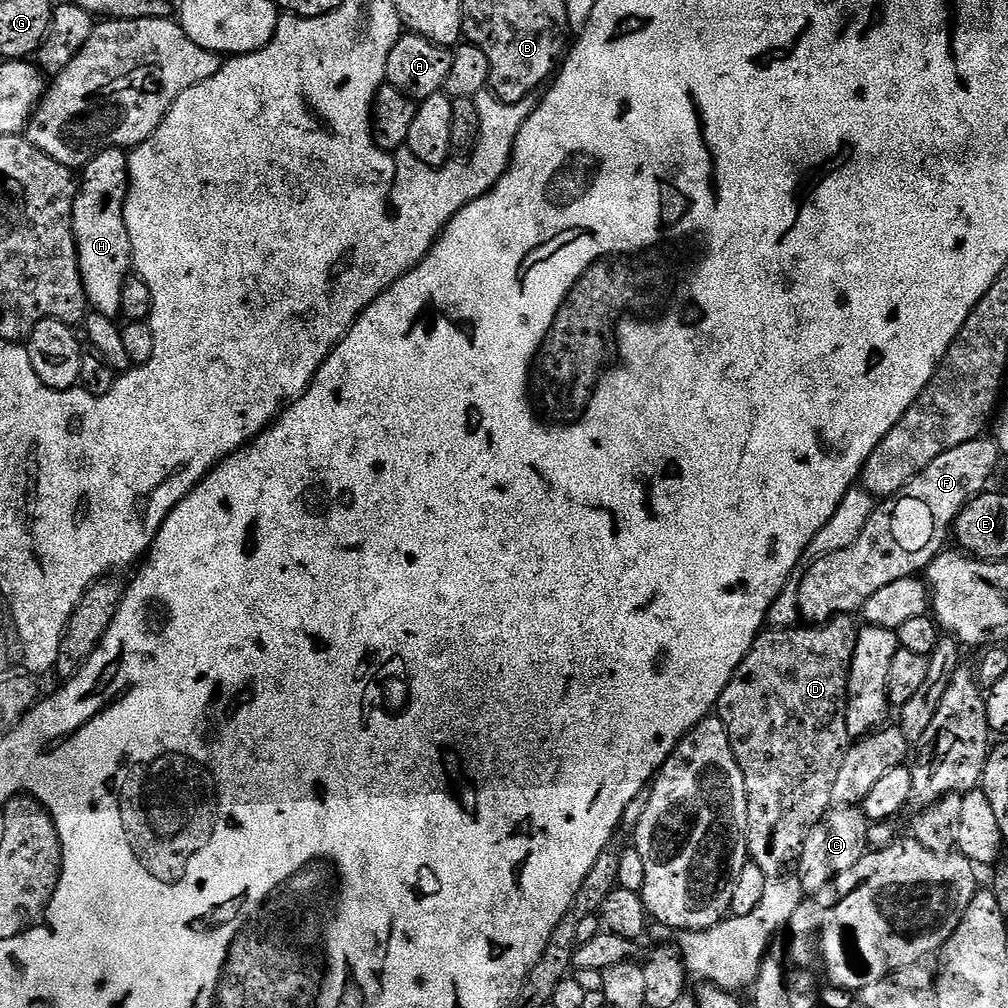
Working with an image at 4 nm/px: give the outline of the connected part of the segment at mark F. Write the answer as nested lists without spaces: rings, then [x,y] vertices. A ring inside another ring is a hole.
[[[995,439],[971,440],[962,446],[954,446],[954,450],[946,450],[946,454],[938,454],[938,458],[934,458],[934,462],[930,462],[930,466],[926,466],[926,470],[919,472],[909,484],[902,486],[902,490],[881,499],[854,543],[846,546],[846,550],[813,559],[812,565],[803,569],[804,577],[796,588],[801,617],[809,625],[823,626],[838,616],[852,616],[859,613],[866,598],[878,594],[882,586],[890,586],[890,582],[923,573],[932,559],[940,555],[945,547],[944,535],[953,531],[958,513],[968,505],[969,500],[973,500],[989,487],[988,479],[995,474],[1000,459],[1002,453]]]

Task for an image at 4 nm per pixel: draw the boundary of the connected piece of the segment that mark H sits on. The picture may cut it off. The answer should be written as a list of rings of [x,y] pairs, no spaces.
[[[103,148],[89,164],[84,165],[78,176],[72,211],[72,229],[88,307],[113,318],[120,316],[122,286],[133,271],[130,234],[124,217],[124,203],[128,197],[128,158],[129,153],[123,148]]]

